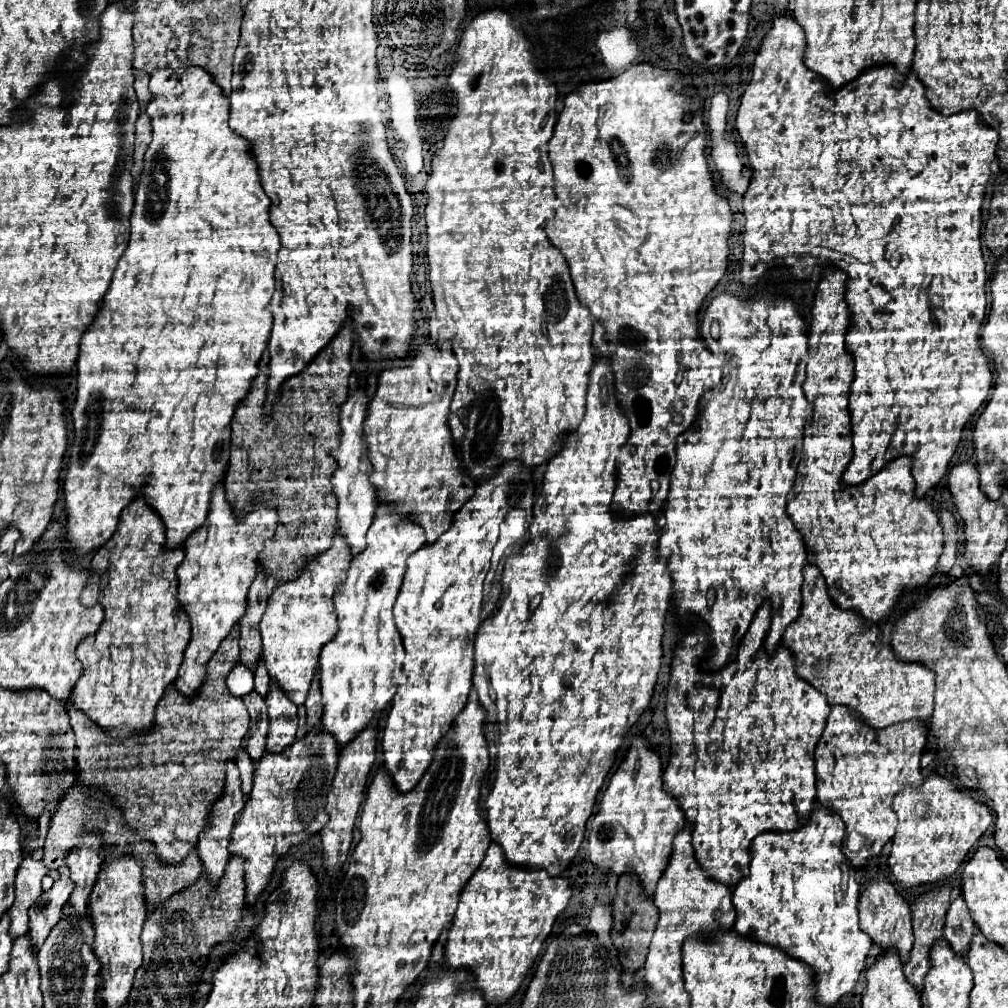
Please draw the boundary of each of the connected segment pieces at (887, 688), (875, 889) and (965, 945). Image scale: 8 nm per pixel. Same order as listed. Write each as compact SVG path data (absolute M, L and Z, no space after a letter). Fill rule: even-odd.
M807 563L803 569L803 607L801 615L795 623L791 623L783 635L783 645L795 657L795 673L803 681L817 687L829 705L845 705L849 707L865 725L881 729L901 721L929 721L933 715L933 693L935 693L935 673L919 663L901 663L891 647L881 643L881 631L877 625L869 625L857 613L847 613L839 609L825 587L825 579L821 571Z
M875 875L873 881L867 883L867 889L861 893L859 901L859 927L883 949L895 949L903 963L909 961L909 951L913 947L913 927L911 927L911 911L905 899L897 893L895 885L891 885L885 875Z
M959 895L955 901L951 901L951 907L947 911L943 937L949 943L949 947L955 951L955 955L965 957L971 947L973 933L975 933L975 923L969 915L969 909L967 909L963 897Z

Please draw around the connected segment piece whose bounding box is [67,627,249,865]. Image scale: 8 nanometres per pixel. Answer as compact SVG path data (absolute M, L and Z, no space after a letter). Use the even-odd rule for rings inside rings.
M235 627L235 631L231 631L231 635L227 635L227 639L221 643L217 655L211 659L207 669L215 671L215 675L207 677L197 699L185 699L183 695L177 693L177 689L173 685L169 685L165 697L157 705L153 729L147 733L129 735L127 739L107 735L107 731L97 729L83 713L75 711L67 703L71 727L73 727L75 743L77 743L75 759L77 759L79 781L89 789L107 791L107 795L111 799L115 799L113 801L115 807L119 807L123 811L123 819L125 819L127 827L137 831L139 841L153 843L159 861L163 861L165 865L179 865L187 857L187 853L199 841L201 831L209 823L211 807L223 795L225 765L205 765L205 763L235 761L241 741L247 733L249 713L247 713L243 701L239 697L235 697L227 689L227 683L225 683L227 675L237 665L237 661L239 661L239 627Z

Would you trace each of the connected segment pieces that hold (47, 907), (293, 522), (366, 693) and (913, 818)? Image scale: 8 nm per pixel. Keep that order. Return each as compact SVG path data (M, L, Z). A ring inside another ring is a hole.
M67 865L59 869L61 879L55 881L53 889L45 891L29 911L29 937L35 949L39 949L49 937L51 929L63 917L63 907L71 895L71 879L67 877Z
M347 321L339 335L329 343L329 353L319 353L313 359L313 369L305 369L283 383L271 415L265 415L263 411L269 369L261 365L259 377L253 381L249 395L235 413L225 493L233 509L233 491L261 491L255 485L255 475L259 475L259 479L269 479L269 471L273 473L271 495L277 501L275 511L279 515L279 527L275 537L265 543L263 573L271 575L277 583L297 579L311 557L325 553L331 547L331 539L337 531L335 495L331 484L337 463L329 451L339 445L339 407L347 401L349 393L351 347L353 331Z
M379 505L373 525L367 533L367 551L359 555L359 559L351 561L347 581L341 585L341 591L335 597L335 609L339 617L339 633L333 641L329 641L319 657L319 685L321 685L321 697L323 697L323 731L333 735L337 741L337 747L347 747L361 731L365 731L369 725L381 719L383 711L391 707L391 701L397 693L397 687L405 683L403 677L403 641L399 639L399 631L393 621L393 605L399 593L399 587L403 583L405 571L407 571L407 557L421 549L425 543L425 531L411 523L411 519L403 519L397 513L391 513L387 505Z
M939 775L927 777L917 789L903 787L893 799L893 809L899 825L889 855L889 869L905 891L949 879L993 823L993 815L985 803L973 799L971 791L961 791L953 781Z

